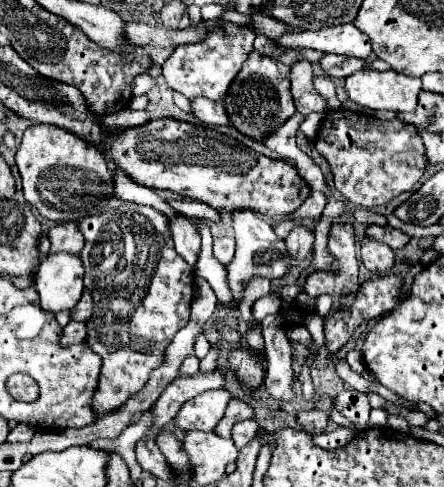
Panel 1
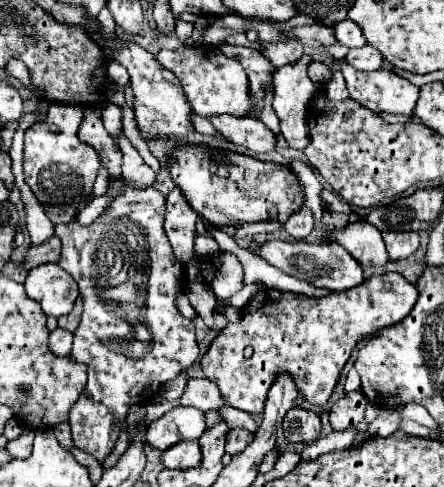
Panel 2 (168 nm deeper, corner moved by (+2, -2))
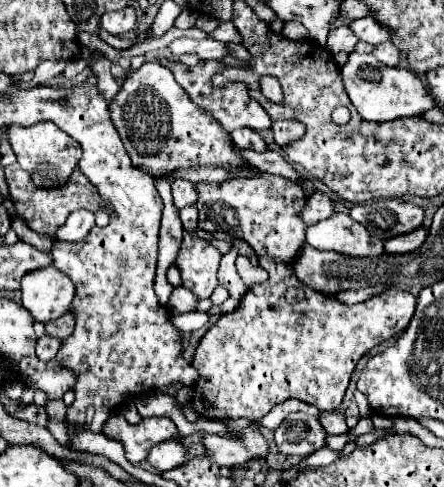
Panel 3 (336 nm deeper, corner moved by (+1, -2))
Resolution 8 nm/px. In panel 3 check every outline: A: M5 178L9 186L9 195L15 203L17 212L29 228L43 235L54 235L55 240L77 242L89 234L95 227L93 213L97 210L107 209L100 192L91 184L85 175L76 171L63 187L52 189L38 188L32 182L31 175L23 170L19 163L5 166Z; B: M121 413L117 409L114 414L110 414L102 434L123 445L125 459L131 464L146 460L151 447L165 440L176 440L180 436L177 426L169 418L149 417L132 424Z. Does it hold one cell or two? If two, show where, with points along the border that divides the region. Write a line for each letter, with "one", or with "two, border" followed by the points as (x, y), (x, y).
A: two, border (92, 213), (88, 209), (76, 209), (66, 218), (54, 235)
B: one

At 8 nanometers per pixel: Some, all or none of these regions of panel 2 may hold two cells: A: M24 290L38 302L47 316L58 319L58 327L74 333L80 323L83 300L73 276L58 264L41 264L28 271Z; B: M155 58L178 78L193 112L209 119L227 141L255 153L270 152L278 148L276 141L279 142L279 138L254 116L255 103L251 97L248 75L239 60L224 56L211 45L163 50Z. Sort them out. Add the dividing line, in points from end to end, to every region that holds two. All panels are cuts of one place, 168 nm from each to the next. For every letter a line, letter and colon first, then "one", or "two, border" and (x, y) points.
A: two, border (79, 297), (74, 301), (67, 313), (57, 318)
B: two, border (253, 116), (236, 117), (221, 113), (208, 118)

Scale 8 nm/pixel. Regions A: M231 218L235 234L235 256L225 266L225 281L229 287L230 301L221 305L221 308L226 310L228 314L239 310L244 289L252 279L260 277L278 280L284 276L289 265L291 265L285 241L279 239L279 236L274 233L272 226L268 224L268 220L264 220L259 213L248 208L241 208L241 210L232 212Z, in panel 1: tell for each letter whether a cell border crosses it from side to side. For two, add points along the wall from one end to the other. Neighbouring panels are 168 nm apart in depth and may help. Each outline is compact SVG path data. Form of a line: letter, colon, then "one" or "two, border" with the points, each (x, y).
A: one

